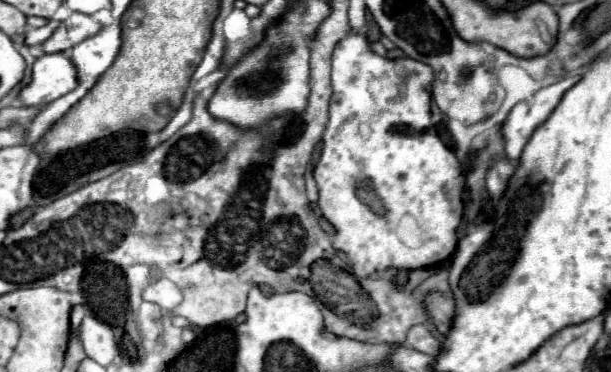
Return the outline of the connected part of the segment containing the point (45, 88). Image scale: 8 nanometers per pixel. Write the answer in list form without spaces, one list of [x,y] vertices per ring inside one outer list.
[[[43,54],[33,64],[31,82],[19,90],[23,106],[45,106],[77,86],[77,74],[71,60],[63,54]]]

